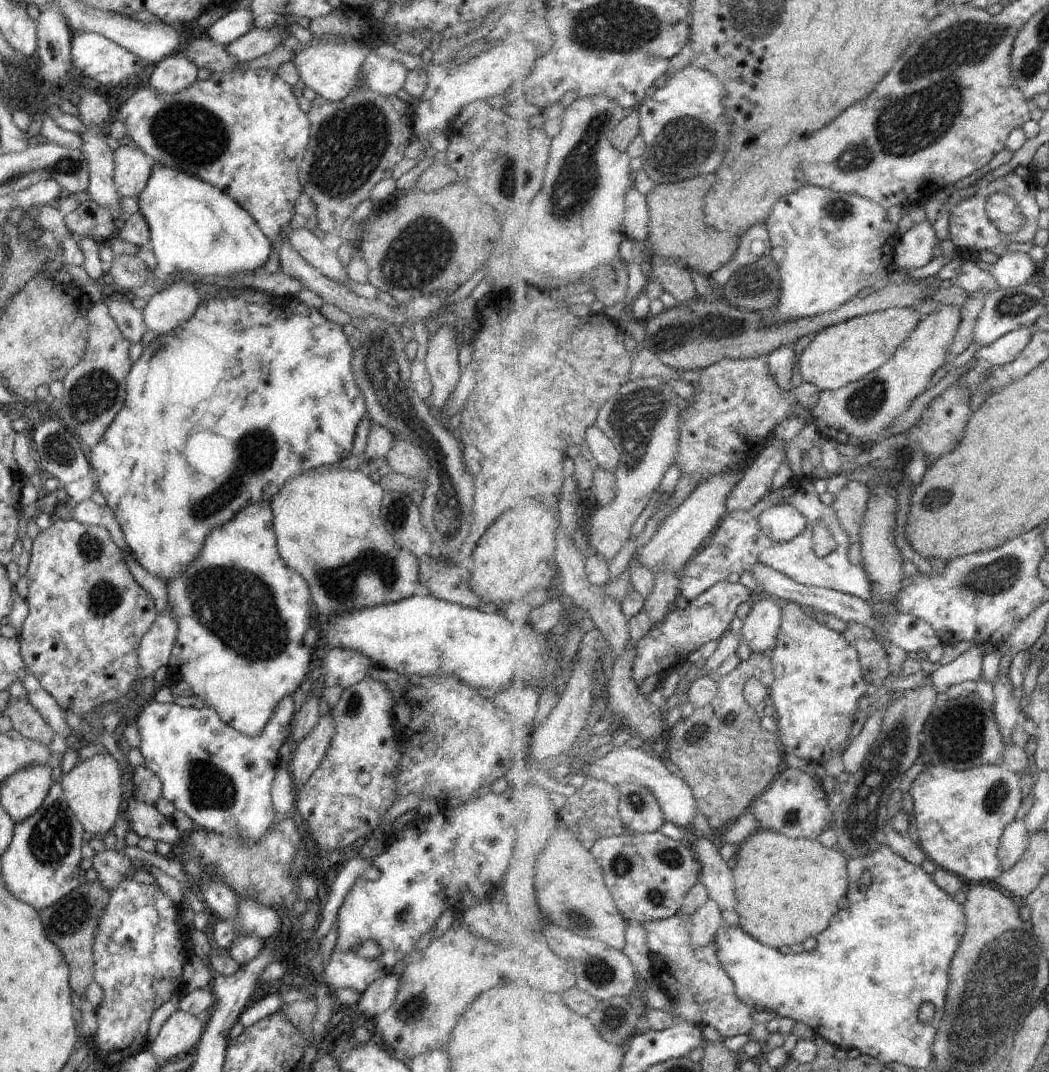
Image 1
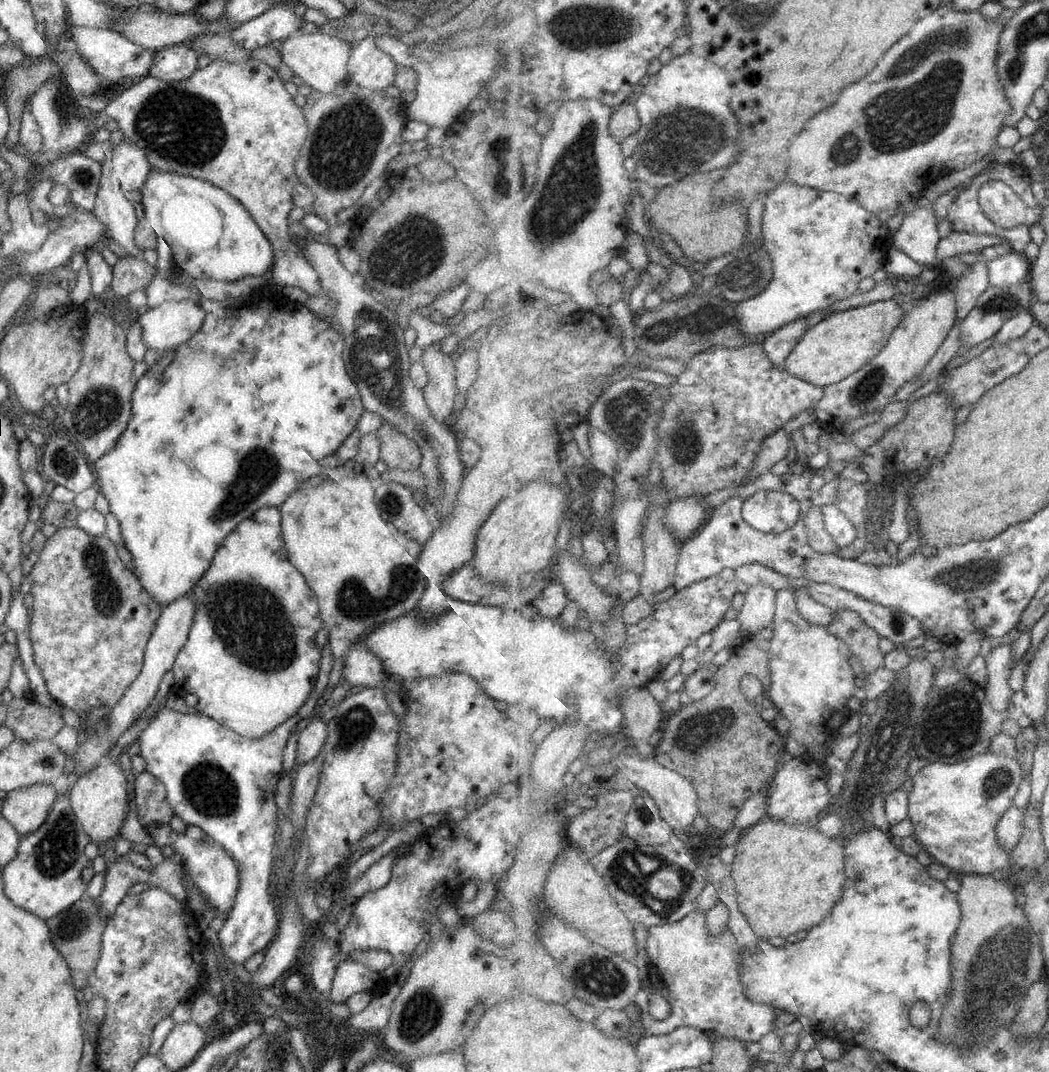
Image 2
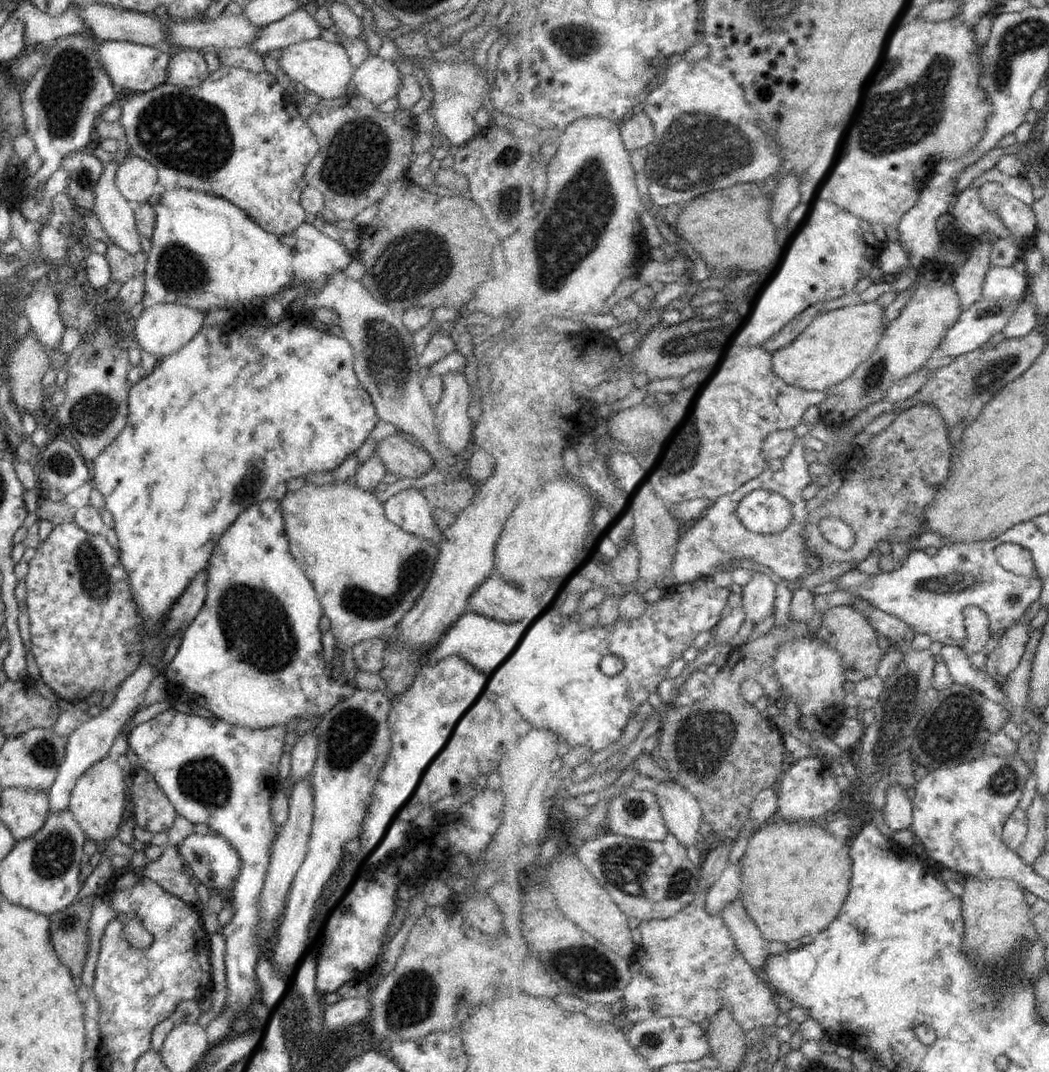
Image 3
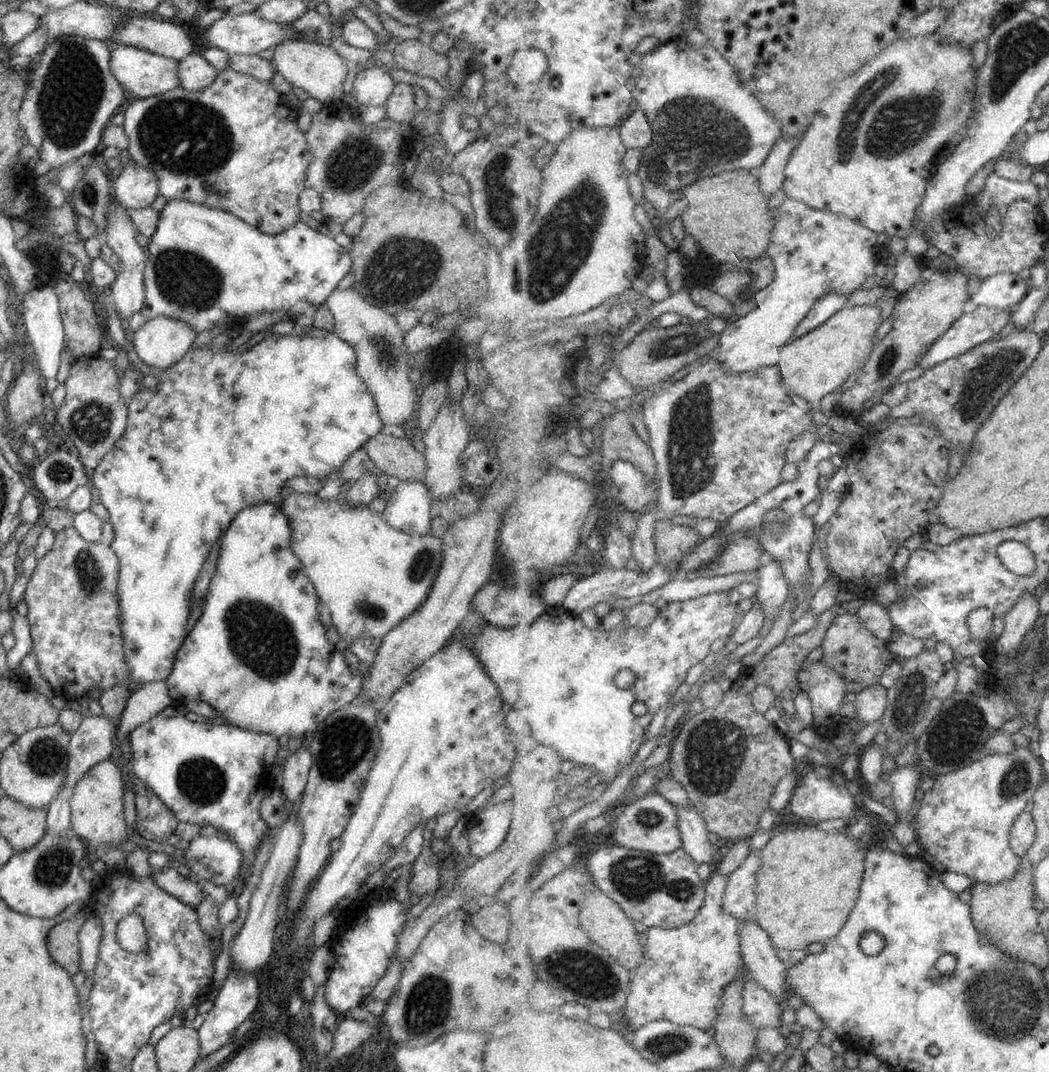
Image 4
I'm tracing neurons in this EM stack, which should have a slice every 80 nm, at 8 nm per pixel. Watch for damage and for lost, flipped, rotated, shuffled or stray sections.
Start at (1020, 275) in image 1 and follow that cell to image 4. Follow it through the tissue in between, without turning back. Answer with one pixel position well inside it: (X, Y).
(1004, 291)

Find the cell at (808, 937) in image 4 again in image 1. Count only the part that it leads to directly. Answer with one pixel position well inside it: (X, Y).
(788, 890)

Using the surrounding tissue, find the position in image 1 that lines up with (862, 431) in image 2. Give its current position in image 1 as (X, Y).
(868, 438)

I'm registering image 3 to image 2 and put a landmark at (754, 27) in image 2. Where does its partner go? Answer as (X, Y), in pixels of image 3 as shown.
(769, 40)

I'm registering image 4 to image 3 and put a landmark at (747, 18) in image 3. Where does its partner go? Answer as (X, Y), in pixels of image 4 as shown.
(735, 7)

